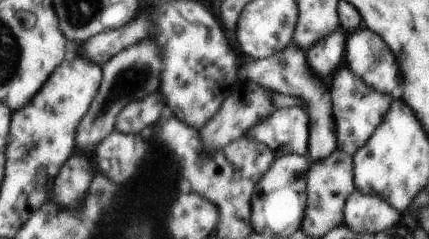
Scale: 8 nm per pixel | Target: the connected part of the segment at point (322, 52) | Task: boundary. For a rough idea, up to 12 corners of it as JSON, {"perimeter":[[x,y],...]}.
{"perimeter":[[342,31],[320,39],[306,55],[318,77],[328,77],[342,63]]}

